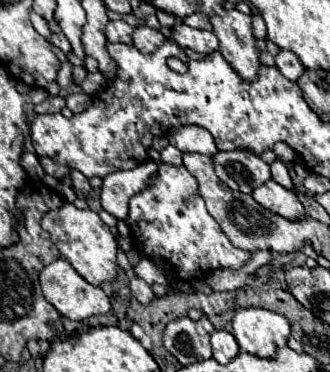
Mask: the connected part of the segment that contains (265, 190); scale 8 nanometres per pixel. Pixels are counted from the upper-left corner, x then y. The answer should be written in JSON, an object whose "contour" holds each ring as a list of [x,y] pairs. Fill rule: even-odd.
{"contour":[[[267,180],[263,186],[259,186],[257,190],[251,192],[251,196],[267,210],[289,218],[289,220],[297,220],[297,218],[305,218],[305,210],[301,206],[301,202],[297,200],[293,190],[285,190],[283,186],[279,186],[273,180]]]}

